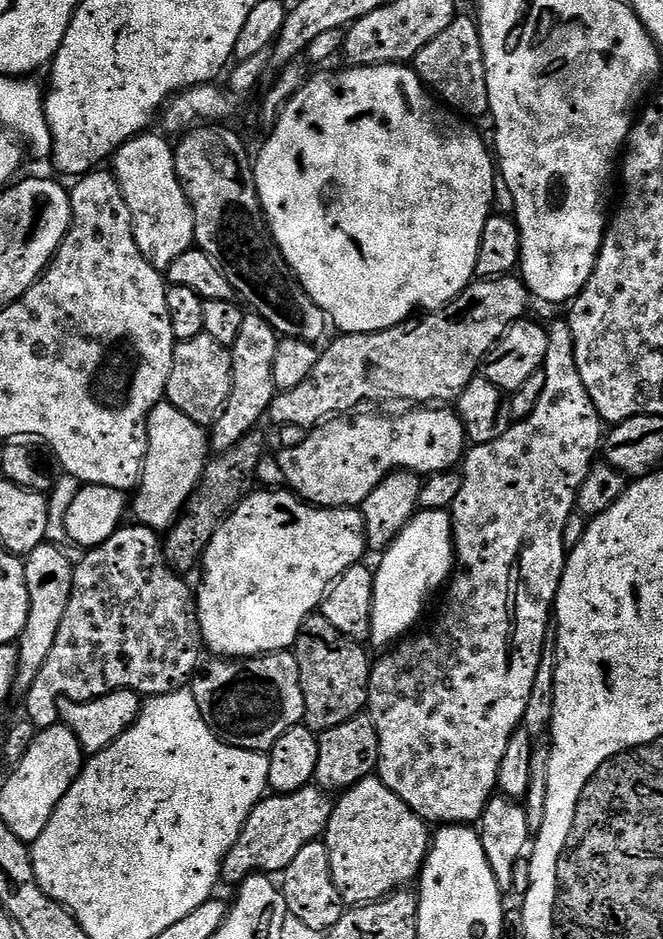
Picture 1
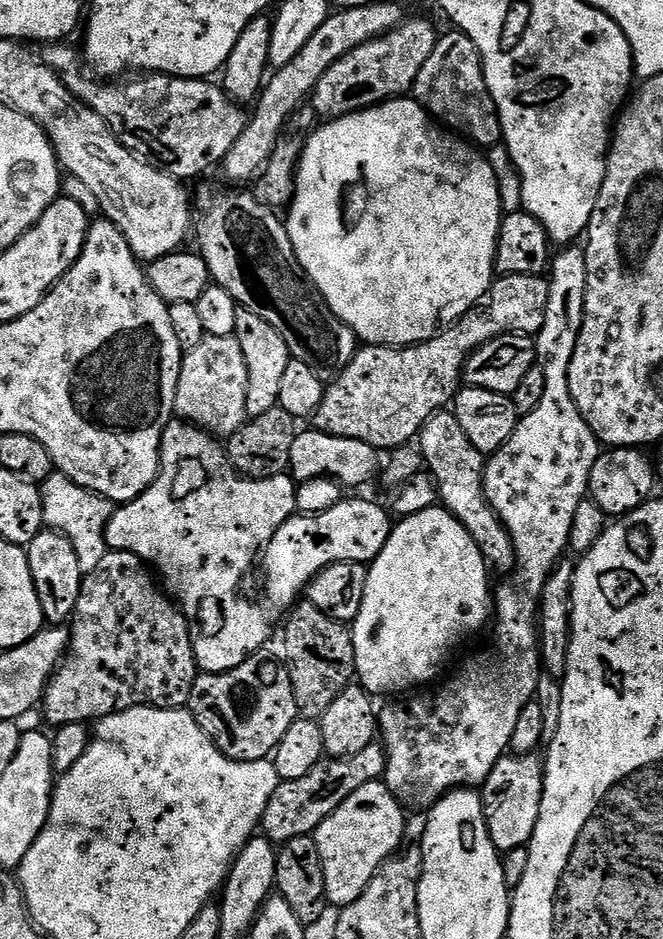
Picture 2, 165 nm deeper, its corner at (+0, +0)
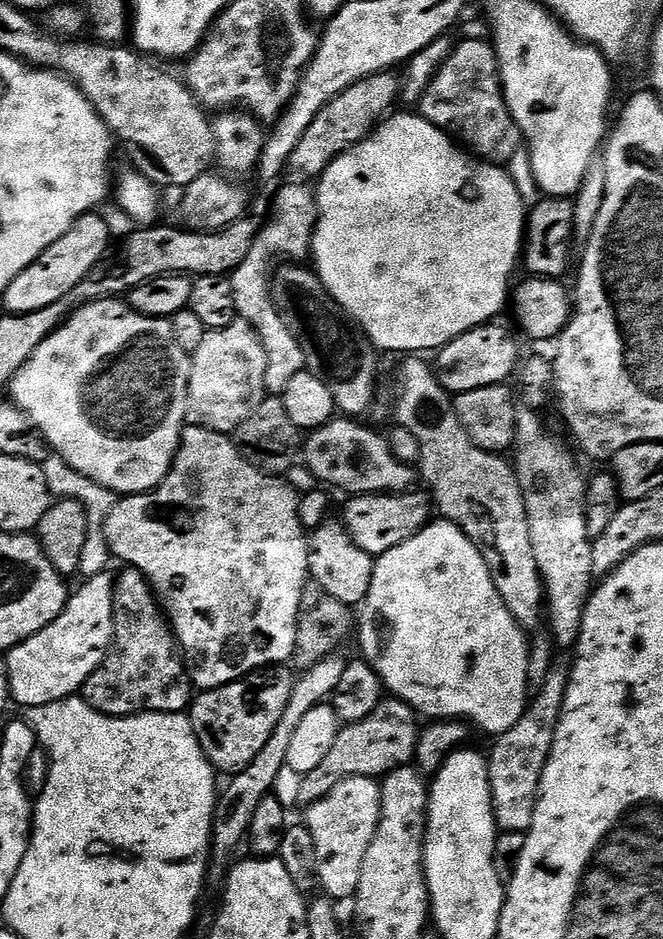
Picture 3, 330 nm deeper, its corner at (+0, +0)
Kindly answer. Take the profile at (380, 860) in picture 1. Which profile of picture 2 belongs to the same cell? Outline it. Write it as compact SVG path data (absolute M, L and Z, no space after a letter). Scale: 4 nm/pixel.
M379 779L366 782L366 786L358 786L358 790L338 806L338 810L316 827L318 858L322 858L322 874L326 878L326 894L331 907L342 909L358 902L374 874L401 851L405 843L404 815L404 805L383 779Z

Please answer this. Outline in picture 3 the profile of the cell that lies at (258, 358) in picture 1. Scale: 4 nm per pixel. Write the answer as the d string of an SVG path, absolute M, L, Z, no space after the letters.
M292 182L296 184L284 184L276 192L276 201L272 208L277 212L277 216L268 225L261 227L256 233L256 242L253 244L250 254L230 273L230 279L234 286L234 306L237 317L245 320L248 325L258 334L262 342L262 350L266 350L266 393L283 394L287 384L297 376L299 372L305 371L304 347L301 346L296 335L292 333L292 327L286 323L284 316L276 309L276 303L272 301L272 289L270 287L270 277L274 272L274 265L277 263L276 256L288 256L291 252L311 253L312 233L316 223L320 221L320 210L316 206L316 193L313 185L308 182Z

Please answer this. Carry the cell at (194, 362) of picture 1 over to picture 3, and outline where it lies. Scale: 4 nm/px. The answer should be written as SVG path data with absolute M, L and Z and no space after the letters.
M237 318L230 326L226 326L222 330L209 330L202 338L198 350L191 353L190 359L192 369L190 370L190 386L188 387L187 423L193 428L205 428L206 430L214 430L225 434L235 433L236 428L242 426L242 422L246 422L246 418L250 418L250 414L254 414L254 410L258 410L258 406L266 398L266 350L262 350L262 342L258 338L258 334L245 320Z

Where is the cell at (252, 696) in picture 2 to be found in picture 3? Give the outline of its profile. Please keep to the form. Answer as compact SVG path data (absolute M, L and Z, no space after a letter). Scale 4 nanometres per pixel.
M284 672L277 680L268 680L264 685L248 683L252 682L201 691L190 705L194 734L208 761L221 773L240 772L258 758L262 746L266 746L270 734L274 734L274 726L278 726L278 718L282 718L282 710L286 710L294 676Z

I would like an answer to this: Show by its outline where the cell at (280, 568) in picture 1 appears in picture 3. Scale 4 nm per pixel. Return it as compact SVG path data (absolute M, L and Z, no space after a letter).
M409 490L399 494L356 494L351 497L352 500L344 508L344 516L342 515L342 523L351 536L352 541L362 550L366 550L369 554L378 558L384 552L394 550L394 546L398 546L402 542L406 542L406 538L410 538L414 534L418 534L423 530L425 524L429 523L428 504L430 508L430 500L423 491Z

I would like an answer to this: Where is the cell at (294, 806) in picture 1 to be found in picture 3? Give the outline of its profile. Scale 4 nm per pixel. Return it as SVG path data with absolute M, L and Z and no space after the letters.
M385 698L369 716L362 718L362 722L343 725L330 754L326 754L325 760L315 770L310 770L310 774L301 776L300 804L307 806L326 798L326 794L330 794L338 782L346 782L346 778L383 778L394 770L409 767L416 759L416 747L422 731L419 722L418 713L406 702Z

